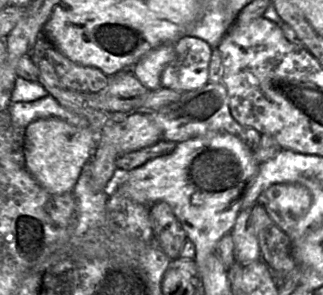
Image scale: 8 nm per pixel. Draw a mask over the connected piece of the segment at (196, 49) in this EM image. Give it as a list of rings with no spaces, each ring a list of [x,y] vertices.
[[[185,36],[175,43],[172,60],[161,74],[161,87],[181,93],[207,84],[213,47],[203,39]]]

